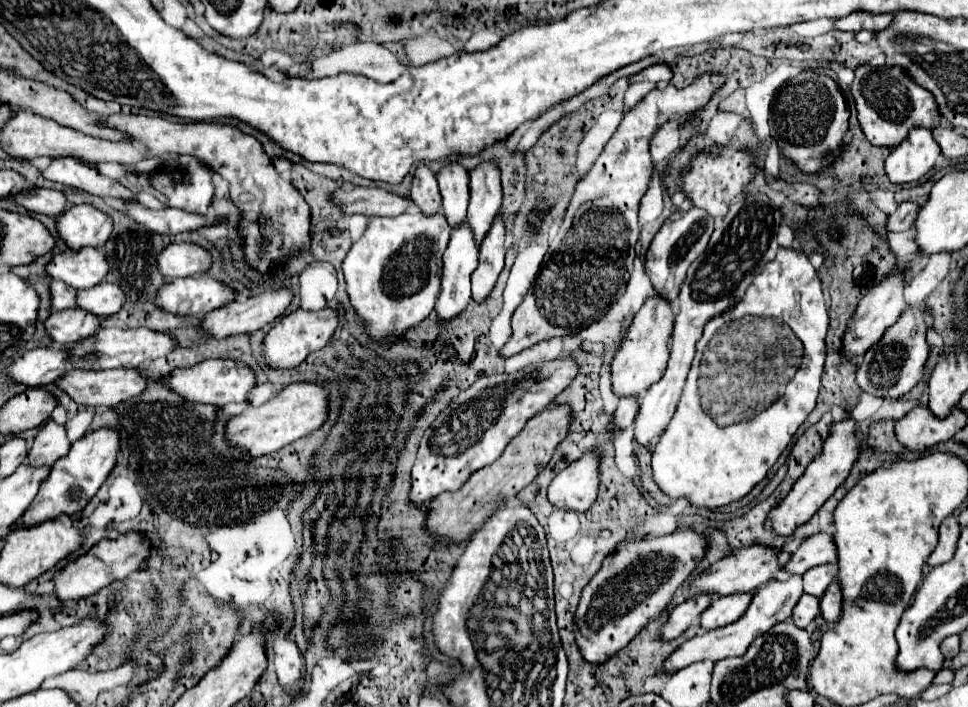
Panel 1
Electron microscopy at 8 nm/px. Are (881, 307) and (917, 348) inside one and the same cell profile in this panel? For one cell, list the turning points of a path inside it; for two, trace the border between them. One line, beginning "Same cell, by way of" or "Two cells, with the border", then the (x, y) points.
Two cells, with the border (860, 358), (883, 337), (884, 331), (887, 328), (890, 328), (899, 321), (899, 318), (901, 318), (903, 312), (908, 307)

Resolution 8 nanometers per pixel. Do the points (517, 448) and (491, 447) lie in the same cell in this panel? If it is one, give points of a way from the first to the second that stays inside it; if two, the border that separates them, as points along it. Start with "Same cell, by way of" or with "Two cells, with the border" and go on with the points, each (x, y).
Two cells, with the border (475, 470), (480, 470), (483, 469), (483, 466), (493, 464), (503, 453), (511, 438), (517, 436), (527, 423)

